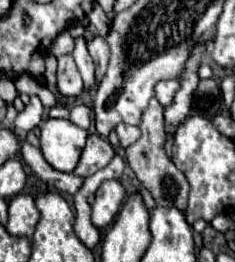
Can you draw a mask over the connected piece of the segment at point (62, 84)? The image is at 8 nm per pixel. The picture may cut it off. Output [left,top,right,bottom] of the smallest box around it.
[57,55,83,97]

